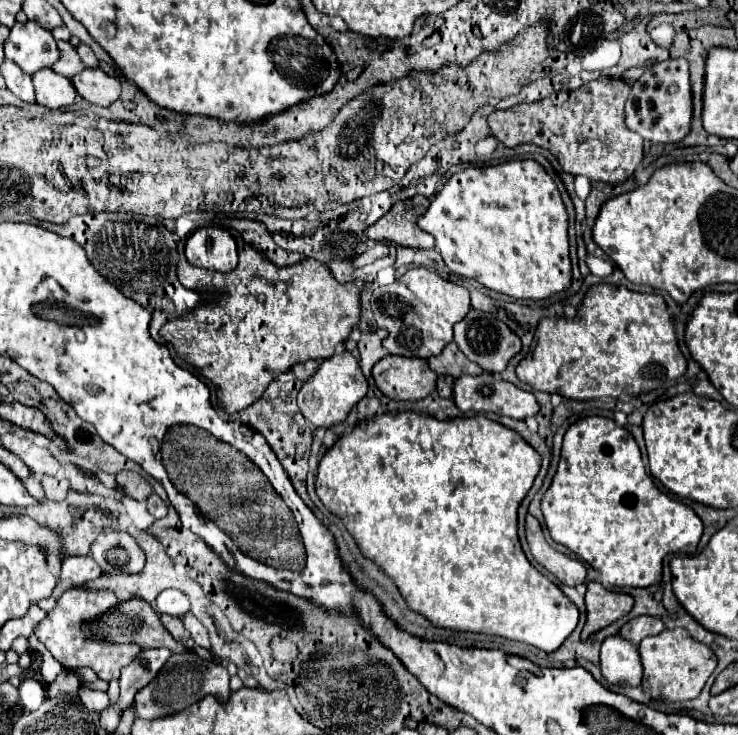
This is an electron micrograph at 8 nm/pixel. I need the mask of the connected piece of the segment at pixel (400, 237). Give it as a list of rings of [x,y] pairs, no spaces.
[[[419,196],[405,202],[397,202],[391,212],[387,212],[381,220],[369,226],[365,234],[371,240],[387,240],[409,248],[429,248],[433,246],[433,238],[417,226],[417,218],[423,216],[427,208],[429,200],[423,198],[419,202]]]

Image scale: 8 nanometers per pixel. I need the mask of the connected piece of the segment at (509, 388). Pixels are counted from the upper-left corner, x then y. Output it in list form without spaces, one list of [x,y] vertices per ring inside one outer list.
[[[487,372],[479,374],[479,376],[469,376],[469,374],[459,376],[455,380],[453,398],[455,398],[457,408],[463,412],[493,412],[493,414],[515,418],[515,420],[525,420],[527,416],[535,416],[539,412],[539,404],[531,392],[525,392],[525,390],[517,388],[515,384],[505,382]]]

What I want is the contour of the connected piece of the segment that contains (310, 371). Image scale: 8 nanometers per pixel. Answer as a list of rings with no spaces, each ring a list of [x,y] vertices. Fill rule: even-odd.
[[[303,362],[303,364],[297,364],[295,368],[293,368],[293,372],[295,372],[295,376],[299,378],[299,380],[309,380],[313,374],[315,374],[315,370],[319,368],[319,362]]]

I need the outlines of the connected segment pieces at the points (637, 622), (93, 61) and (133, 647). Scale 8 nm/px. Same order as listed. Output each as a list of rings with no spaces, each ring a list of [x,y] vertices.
[[[637,616],[637,618],[627,620],[627,622],[623,624],[623,628],[621,628],[619,634],[621,634],[623,638],[627,638],[629,642],[639,644],[643,638],[655,636],[655,634],[659,634],[663,628],[665,628],[665,624],[663,624],[659,618],[655,618],[655,616]]]
[[[79,44],[79,46],[77,46],[77,52],[79,52],[79,56],[81,56],[81,60],[83,60],[83,64],[85,64],[87,68],[99,66],[99,60],[95,58],[93,50],[91,50],[87,44]]]
[[[69,588],[57,598],[55,608],[35,628],[35,636],[39,638],[39,642],[45,644],[51,656],[57,662],[61,662],[65,670],[91,668],[101,680],[117,680],[121,668],[125,668],[131,660],[135,660],[141,648],[137,644],[111,644],[111,642],[105,642],[103,638],[93,638],[83,630],[83,626],[99,622],[105,614],[111,612],[111,608],[117,608],[119,604],[121,604],[121,598],[117,598],[113,590]]]

